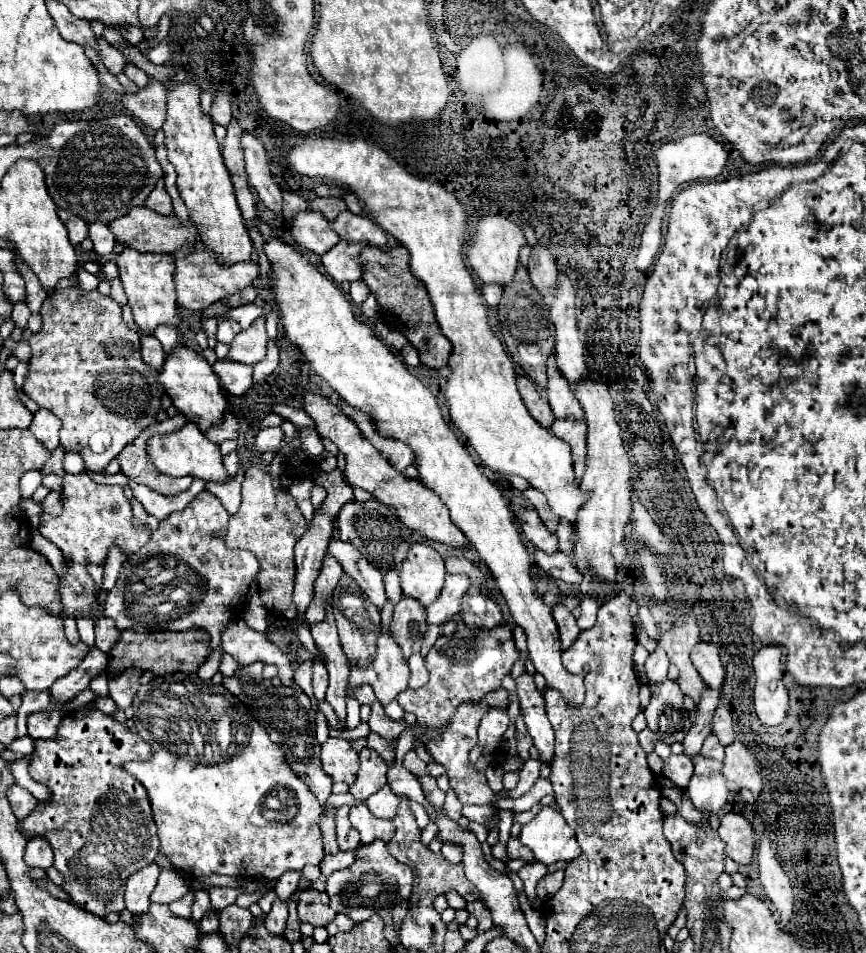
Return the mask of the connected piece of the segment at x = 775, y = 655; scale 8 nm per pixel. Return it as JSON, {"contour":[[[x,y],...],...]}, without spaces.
{"contour":[[[778,645],[762,647],[754,657],[754,707],[763,725],[780,725],[788,713],[788,689],[782,681],[782,649]]]}

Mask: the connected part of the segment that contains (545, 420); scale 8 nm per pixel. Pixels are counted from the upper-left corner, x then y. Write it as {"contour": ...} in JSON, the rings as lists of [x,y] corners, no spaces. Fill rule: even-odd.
{"contour":[[[518,377],[518,389],[520,395],[530,411],[530,415],[544,427],[550,429],[550,425],[554,423],[554,415],[550,411],[550,403],[548,399],[534,387],[534,383],[528,377]]]}

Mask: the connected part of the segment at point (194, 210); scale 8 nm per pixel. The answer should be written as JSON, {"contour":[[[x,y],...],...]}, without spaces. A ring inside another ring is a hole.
{"contour":[[[194,81],[170,83],[168,87],[168,115],[164,123],[168,161],[178,173],[178,191],[190,211],[202,243],[212,249],[224,265],[248,261],[252,255],[252,239],[244,225],[242,213],[236,203],[230,173],[222,161],[220,145],[212,131],[212,119],[200,109],[200,89]]]}

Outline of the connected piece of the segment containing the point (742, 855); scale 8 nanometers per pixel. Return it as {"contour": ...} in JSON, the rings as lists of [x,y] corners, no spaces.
{"contour":[[[724,813],[720,817],[718,835],[726,841],[726,853],[740,865],[750,865],[754,861],[754,827],[740,813]]]}

